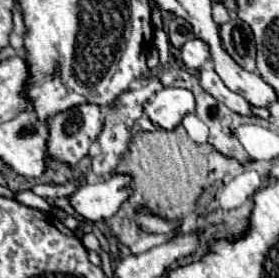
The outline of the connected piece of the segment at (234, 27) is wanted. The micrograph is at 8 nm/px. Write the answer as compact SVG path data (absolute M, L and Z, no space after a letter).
M240 19L226 21L220 25L220 39L224 49L230 53L230 57L242 65L246 71L256 73L256 45L252 37L252 29L248 23Z

